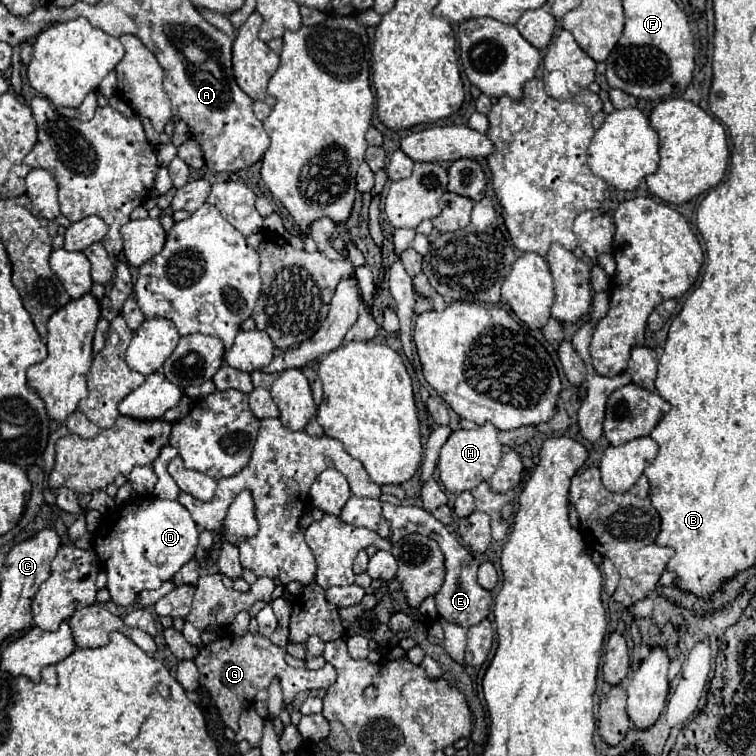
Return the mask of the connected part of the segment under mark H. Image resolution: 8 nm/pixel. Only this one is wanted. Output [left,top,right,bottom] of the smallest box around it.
[438,424,502,494]

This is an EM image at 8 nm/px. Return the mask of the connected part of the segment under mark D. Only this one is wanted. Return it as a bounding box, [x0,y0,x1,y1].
[94,496,198,606]

